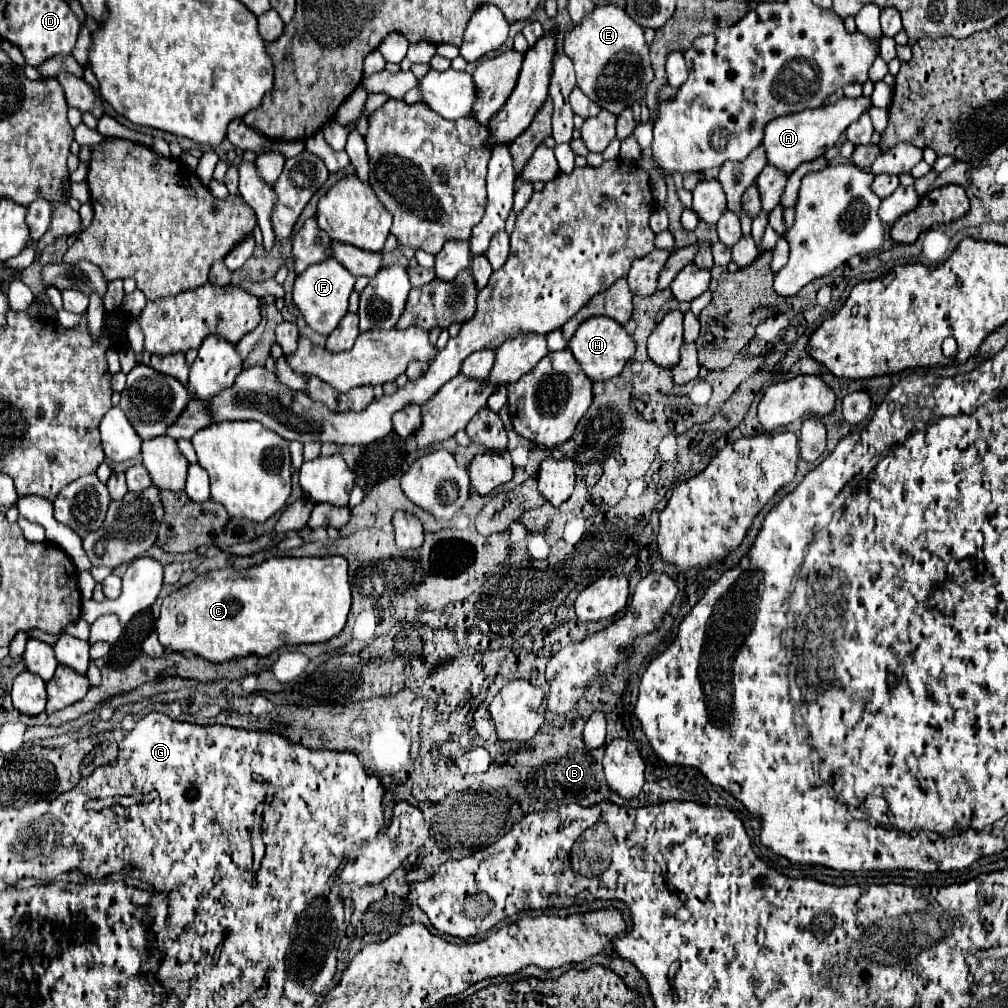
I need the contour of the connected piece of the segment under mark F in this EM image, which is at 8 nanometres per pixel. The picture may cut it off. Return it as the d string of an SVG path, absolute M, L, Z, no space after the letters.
M326 258L318 264L308 266L306 272L296 276L294 282L294 304L298 306L298 310L302 312L306 324L318 332L328 336L340 322L340 318L348 312L348 298L354 290L354 282L356 278L334 258Z

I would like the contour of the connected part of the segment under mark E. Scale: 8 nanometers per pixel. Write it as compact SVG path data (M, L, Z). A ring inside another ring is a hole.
M614 4L596 6L590 14L586 14L582 22L564 34L562 50L576 66L578 88L590 100L598 102L600 108L610 110L612 114L620 114L624 108L640 102L646 86L654 78L642 28L628 18L626 10Z

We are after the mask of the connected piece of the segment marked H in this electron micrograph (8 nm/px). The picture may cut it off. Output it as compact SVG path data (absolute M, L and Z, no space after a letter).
M592 316L578 326L578 330L574 332L574 336L568 342L568 348L576 356L578 364L586 372L586 376L590 376L592 382L598 382L598 380L610 380L610 378L618 376L624 370L626 362L632 358L636 344L618 322L614 322L606 316Z

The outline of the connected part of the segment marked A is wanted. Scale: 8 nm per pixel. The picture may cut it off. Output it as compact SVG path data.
M844 96L842 100L828 104L828 106L808 108L798 114L788 114L788 116L776 118L774 122L770 122L770 126L766 126L764 140L762 140L762 144L766 146L768 164L778 166L782 172L790 174L804 160L820 158L828 148L832 148L836 144L840 134L870 108L872 108L872 98L868 98L868 96L860 96L860 98Z

